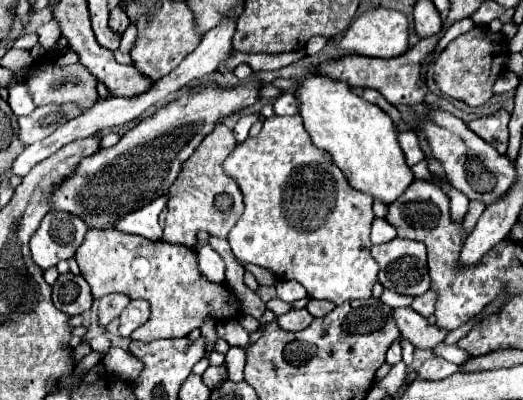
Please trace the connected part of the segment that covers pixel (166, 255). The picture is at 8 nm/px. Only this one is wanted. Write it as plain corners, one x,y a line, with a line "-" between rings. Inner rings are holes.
88,230
82,246
76,250
76,262
94,298
122,292
130,294
130,298
150,302
150,320
130,334
132,340
154,342
160,338
182,338
194,328
200,328
206,316
214,320
242,316
234,294
222,284
208,282
198,272
196,252
186,246
152,242
144,236
132,236
120,230

